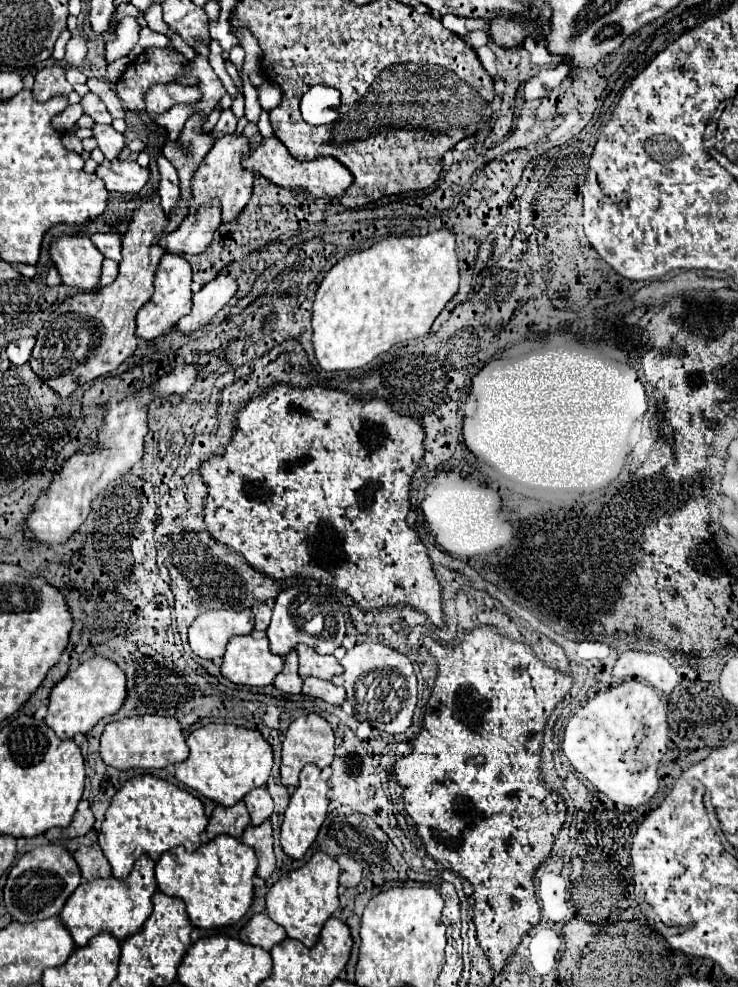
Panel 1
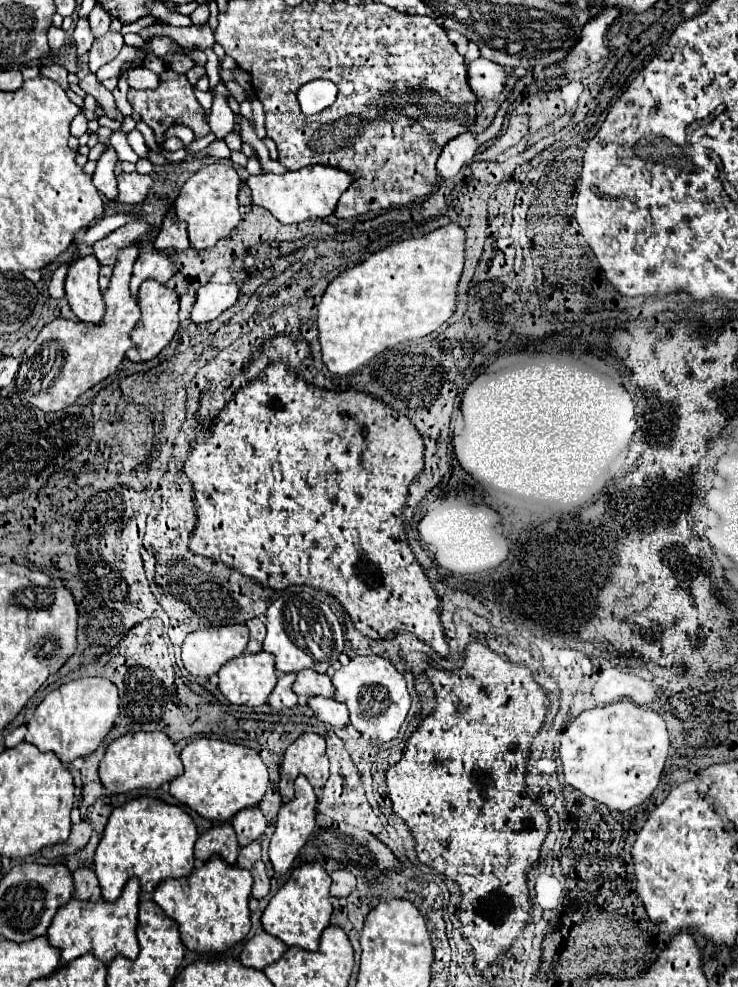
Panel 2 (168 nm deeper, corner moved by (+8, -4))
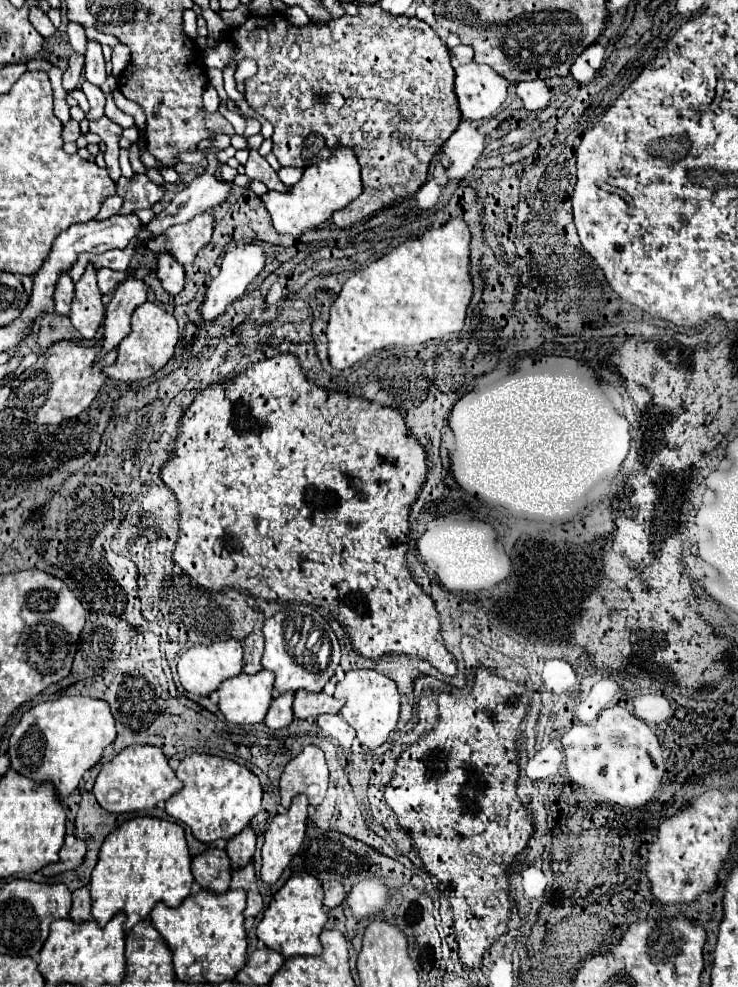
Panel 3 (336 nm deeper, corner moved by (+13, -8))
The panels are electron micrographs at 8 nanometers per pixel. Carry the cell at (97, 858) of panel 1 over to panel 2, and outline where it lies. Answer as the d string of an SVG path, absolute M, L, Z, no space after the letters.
M82 867L74 871L74 887L76 887L76 897L82 901L98 901L102 897L100 881L90 867Z

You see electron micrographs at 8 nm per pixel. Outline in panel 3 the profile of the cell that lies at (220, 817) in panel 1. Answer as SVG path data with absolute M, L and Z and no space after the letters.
M209 849L203 855L197 855L191 863L191 871L201 889L211 893L225 893L231 883L231 865L223 849Z

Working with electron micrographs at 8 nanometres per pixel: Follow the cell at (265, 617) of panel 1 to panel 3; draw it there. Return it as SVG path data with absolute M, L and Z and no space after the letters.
M257 631L257 633L251 633L247 639L241 641L243 649L245 649L245 667L243 667L243 673L259 673L263 667L261 667L261 655L263 655L263 633Z

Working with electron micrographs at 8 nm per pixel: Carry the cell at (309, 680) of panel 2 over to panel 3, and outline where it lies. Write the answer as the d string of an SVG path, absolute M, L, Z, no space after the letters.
M299 691L299 693L295 693L293 713L297 719L313 723L323 713L337 715L343 705L345 705L343 701L337 701L335 697L329 697L325 693L303 693L303 691Z

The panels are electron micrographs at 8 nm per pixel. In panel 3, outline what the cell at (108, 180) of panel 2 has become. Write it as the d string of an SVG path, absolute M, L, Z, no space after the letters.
M115 195L115 197L107 197L107 201L103 203L103 207L101 207L101 211L97 213L95 219L97 219L97 221L103 221L103 219L109 219L109 217L117 215L119 209L121 209L121 205L123 205L123 201L121 201L119 195Z

